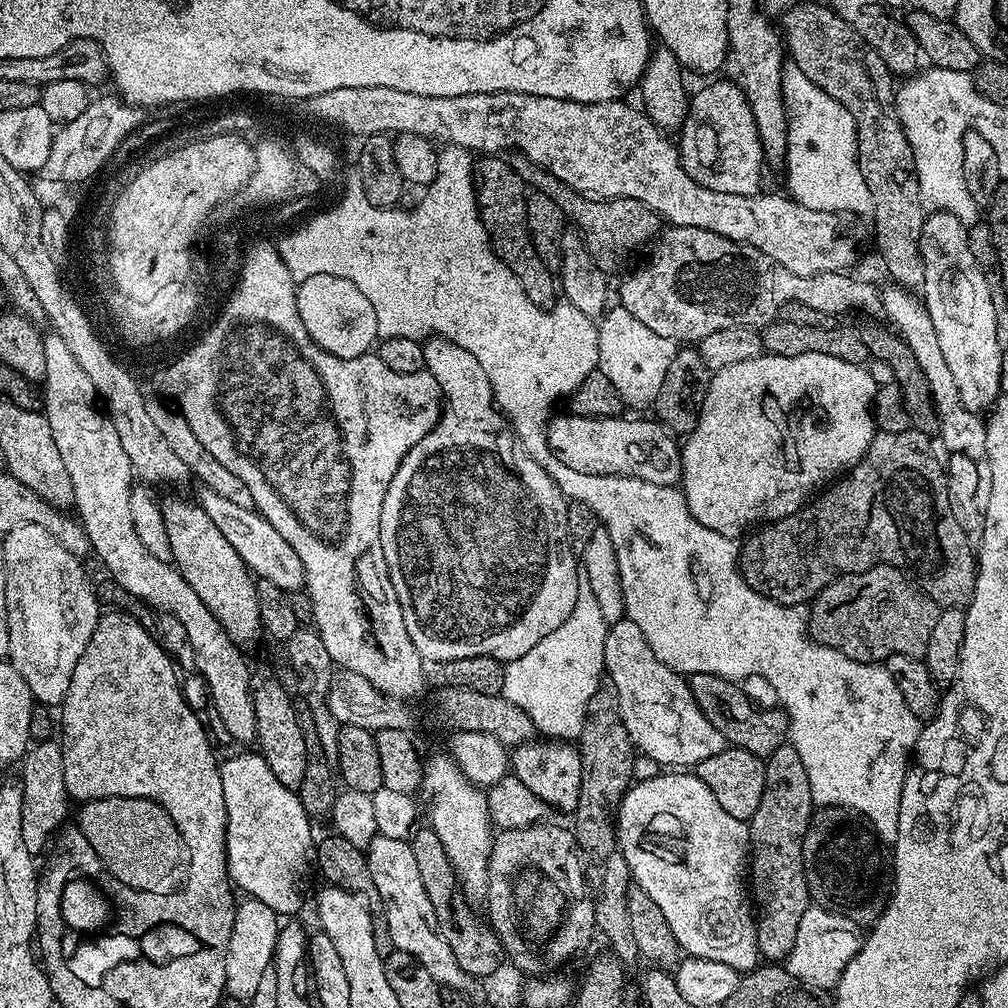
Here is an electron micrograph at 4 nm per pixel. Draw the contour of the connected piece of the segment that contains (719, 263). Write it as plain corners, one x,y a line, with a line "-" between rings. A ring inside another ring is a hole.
694,226
667,227
659,233
652,250
652,261
634,269
621,282
620,304
641,327
675,342
699,342
706,338
706,334
714,334
714,330
726,330
726,326
763,329
765,324
771,324
779,317
780,308
786,301
800,301
814,310
835,316
842,316
848,310
877,313
882,310
879,288
866,280
852,277
851,273
826,271
814,276
794,274
774,262
774,258
762,254
762,250
722,238
710,230
698,230

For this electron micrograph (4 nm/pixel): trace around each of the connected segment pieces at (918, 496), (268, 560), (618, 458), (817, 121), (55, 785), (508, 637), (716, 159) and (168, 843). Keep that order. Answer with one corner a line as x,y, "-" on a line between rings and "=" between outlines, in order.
910,427
902,430
898,434
877,431
873,436
866,454
861,460
849,468
843,476
839,477
831,486
825,487
815,498
809,499
803,508
798,509
794,514
790,514
781,520
771,521
759,530
753,531
748,541
740,544
739,566
740,572
744,575
744,580
758,594
770,598
779,604
791,604
793,606
804,606
815,598
820,591
837,576
854,574
862,570
870,570
879,564
889,564
895,568
903,568
905,572
911,574
918,581
924,593
939,605
941,609
958,608
967,605
974,594
976,585
976,557
974,546
968,540
967,535
962,532
961,526
958,526
958,519
954,518
953,511
950,510
950,494
947,493
947,480
945,465
938,457
932,453
933,437
922,434
917,428
=
203,484
197,488
196,500
200,508
213,519
214,526
225,535
226,542
238,551
238,556
255,577
274,582
287,593
301,591
305,587
305,568
302,566
301,558
263,515
249,505
231,502
=
624,414
610,418
563,415
553,415
548,421
548,445
563,464
570,466
570,470
599,476
642,478
646,482
654,482
654,486
676,486
681,483
681,445
659,420
627,420
=
795,66
784,69
784,107
788,113
787,191
792,199
810,210
871,213
870,190
856,161
856,120
850,114
850,110
846,110
846,106
830,98
830,94
826,94
818,86
814,86
814,82
810,82
810,78
806,78
806,74
802,74
802,70
=
55,739
33,743
24,754
19,779
22,781
22,842
30,850
33,858
48,844
48,839
56,832
56,827
68,816
70,793
64,781
62,750
=
435,334
429,335
423,341
423,346
425,369
438,382
444,401
440,421
432,427
430,434
426,434
426,438
422,438
422,442
418,442
418,446
408,451
406,458
402,458
390,482
390,490
386,492
386,498
382,502
382,554
386,558
394,594
398,594
398,606
402,606
406,632
410,634
410,640
414,642
425,661
431,662
435,656
444,660
493,656
498,661
509,662
520,658
527,650
528,644
533,644
547,628
555,628
554,622
566,622
566,618
570,618
570,610
574,610
574,602
578,602
578,586
582,572
578,567
577,553
568,539
568,500
554,482
554,478
550,478
550,474
546,474
546,470
538,466
538,462
534,462
530,454
526,454
522,442
516,439
512,425
492,399
490,378
486,378
486,370
482,370
478,358
474,358
474,354
467,350
462,350
462,346
458,346
454,341
=
716,80
697,96
695,93
678,136
680,161
686,174
690,174
694,182
706,186
706,190
747,196
755,196
761,191
760,167
763,169
766,164
764,147
760,144
752,107
739,83
=
109,796
84,802
80,808
78,832
94,846
103,871
138,890
158,892
165,889
186,852
169,809
146,797

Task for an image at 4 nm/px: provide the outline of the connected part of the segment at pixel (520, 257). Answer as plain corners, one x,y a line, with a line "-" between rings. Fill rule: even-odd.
486,156
479,159
474,174
477,181
476,201
480,207
480,217
487,227
488,237
496,255
516,275
518,282
522,282
526,298
530,298
530,302
534,302
539,308
547,309
548,303
552,300
552,291
557,291
558,280
539,258
530,238
526,222
527,185
514,170
511,170
507,159
500,156

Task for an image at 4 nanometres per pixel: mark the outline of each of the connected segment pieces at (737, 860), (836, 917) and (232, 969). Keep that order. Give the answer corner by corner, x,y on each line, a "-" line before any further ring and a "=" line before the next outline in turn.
664,770
648,780
636,780
625,793
615,813
615,828
620,852
628,863
635,887
646,890
646,894
650,894
650,898
654,902
658,902
662,914
666,914
666,922
670,926
674,938
688,956
706,958
714,962
726,962
726,966
730,966
741,974
752,971
761,963
762,957
756,941
754,912
750,907
749,893
746,891
746,861
750,856
748,824
734,818
731,814
726,814
726,810
722,810
722,806
718,806
718,798
714,798
714,794
710,794
710,786
706,786
706,782
702,782
688,770
=
809,906
802,914
802,922
798,922
798,938
794,938
794,950
790,950
786,967
806,986
832,990
863,944
861,925
829,908
=
244,898
237,903
234,914
234,930
230,930
230,946
226,954
227,995
236,1000
251,1001
252,995
258,991
260,979
268,968
273,967
276,959
276,943
282,927
281,917
266,906
265,902

